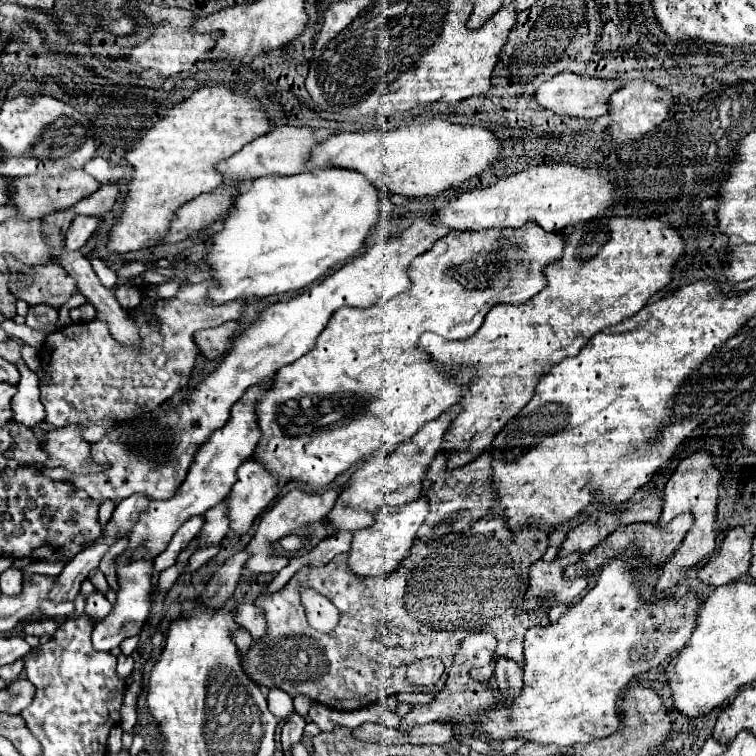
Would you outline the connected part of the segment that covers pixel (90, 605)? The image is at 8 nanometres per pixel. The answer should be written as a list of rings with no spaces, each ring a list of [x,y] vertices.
[[[93,591],[89,597],[87,597],[87,605],[85,605],[85,613],[89,613],[89,615],[93,615],[93,619],[95,621],[99,621],[99,619],[103,619],[109,611],[111,611],[111,603],[107,601],[107,597],[101,593],[101,591]]]

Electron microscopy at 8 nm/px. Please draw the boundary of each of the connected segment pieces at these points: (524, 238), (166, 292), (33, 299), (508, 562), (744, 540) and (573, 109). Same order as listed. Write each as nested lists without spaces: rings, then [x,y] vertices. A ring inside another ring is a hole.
[[[529,223],[529,227],[521,227],[521,229],[505,229],[505,231],[475,231],[475,233],[457,233],[457,231],[451,231],[447,233],[445,237],[437,239],[433,243],[433,247],[425,253],[421,253],[419,257],[415,257],[409,265],[409,279],[411,279],[411,287],[393,297],[393,299],[385,299],[385,301],[377,301],[373,307],[367,307],[367,309],[359,309],[359,307],[343,307],[341,311],[337,311],[329,325],[325,327],[325,331],[317,337],[317,343],[315,347],[305,353],[301,359],[297,359],[295,363],[283,367],[281,371],[277,371],[277,377],[273,381],[273,387],[269,387],[269,391],[265,395],[261,395],[257,399],[257,405],[255,405],[255,415],[257,415],[257,425],[261,429],[261,439],[253,451],[253,459],[257,463],[261,463],[279,483],[291,483],[291,481],[299,481],[299,483],[305,483],[309,485],[311,489],[321,489],[329,483],[335,481],[335,477],[343,471],[347,471],[353,463],[357,463],[359,459],[363,457],[369,457],[377,451],[393,451],[399,443],[403,441],[409,441],[425,423],[437,419],[441,413],[445,413],[449,407],[453,407],[457,403],[457,399],[461,397],[461,387],[465,387],[465,383],[469,383],[469,379],[473,379],[473,371],[461,371],[459,377],[451,377],[451,375],[445,375],[445,371],[441,371],[441,367],[437,367],[435,363],[429,363],[429,357],[423,353],[423,351],[417,351],[417,339],[421,333],[425,331],[431,331],[431,333],[437,333],[445,339],[465,339],[469,335],[473,335],[481,325],[483,325],[483,319],[485,319],[485,313],[491,311],[493,305],[497,303],[511,303],[511,305],[519,305],[519,303],[525,303],[529,301],[535,293],[539,293],[545,285],[547,285],[547,279],[545,275],[541,273],[541,269],[553,261],[559,261],[561,259],[561,251],[565,247],[565,235],[561,233],[545,233],[541,231],[541,227]]]
[[[168,279],[157,286],[157,294],[162,299],[174,297],[179,290],[180,284],[175,279]]]
[[[5,255],[5,263],[11,275],[9,291],[27,305],[45,303],[51,307],[61,307],[77,289],[71,275],[55,263],[25,265],[11,255]]]
[[[489,513],[459,535],[441,537],[429,543],[417,539],[411,547],[411,553],[389,577],[349,579],[348,553],[337,555],[325,567],[301,569],[283,591],[257,597],[255,607],[265,613],[267,633],[263,639],[251,643],[249,651],[241,655],[243,671],[259,687],[277,687],[287,691],[291,697],[305,695],[321,705],[353,711],[369,707],[389,695],[411,693],[411,685],[405,679],[407,665],[423,657],[439,657],[441,661],[455,657],[461,639],[475,631],[487,631],[497,637],[497,657],[507,655],[509,659],[521,663],[523,637],[527,629],[533,625],[545,625],[545,619],[537,619],[533,613],[525,613],[521,603],[527,591],[529,567],[543,557],[547,541],[547,535],[539,529],[523,529],[519,533],[511,533],[501,515]],[[301,587],[319,591],[339,609],[339,623],[333,631],[319,633],[309,627],[305,609],[299,601]]]
[[[735,527],[727,533],[717,559],[709,559],[705,567],[697,571],[697,579],[705,585],[725,585],[747,575],[751,561],[751,541],[753,537],[745,533],[743,527]]]
[[[559,73],[537,87],[535,99],[543,109],[553,111],[559,117],[575,117],[575,119],[599,119],[605,115],[605,103],[609,101],[609,95],[617,89],[621,89],[621,79],[589,79],[583,75],[573,73]]]

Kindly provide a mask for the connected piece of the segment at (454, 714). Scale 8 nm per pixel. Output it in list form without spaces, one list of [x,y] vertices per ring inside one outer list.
[[[455,663],[453,665],[455,671],[449,673],[447,677],[447,683],[443,685],[443,689],[437,693],[435,701],[427,703],[427,705],[417,705],[411,713],[407,713],[403,717],[403,723],[401,723],[401,731],[409,731],[411,727],[415,725],[425,725],[425,723],[431,723],[431,721],[437,721],[437,719],[459,719],[459,717],[469,717],[469,715],[477,715],[477,711],[485,711],[485,707],[493,707],[493,703],[497,701],[495,699],[495,691],[489,687],[489,683],[481,683],[481,681],[475,681],[469,677],[467,673],[467,667]]]

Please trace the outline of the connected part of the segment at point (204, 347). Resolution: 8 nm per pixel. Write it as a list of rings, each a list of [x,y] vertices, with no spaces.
[[[229,321],[229,323],[223,323],[219,327],[213,327],[213,329],[197,331],[193,335],[193,341],[205,359],[219,359],[231,347],[229,343],[237,335],[237,329],[239,329],[239,323]]]

